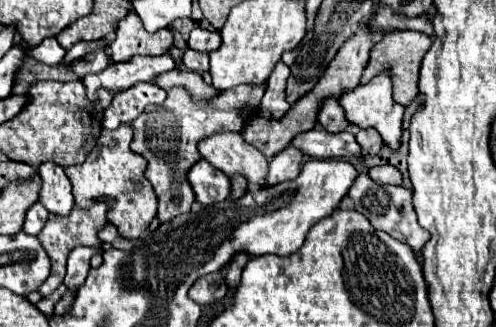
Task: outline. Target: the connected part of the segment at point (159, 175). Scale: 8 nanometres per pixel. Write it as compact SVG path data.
M239 85L237 89L223 91L221 97L207 109L199 109L189 101L189 95L183 89L171 89L163 105L149 105L133 123L133 151L141 153L147 159L145 177L151 181L159 197L157 219L161 223L171 221L181 213L189 213L195 201L195 193L185 177L189 167L201 159L197 143L219 131L241 131L243 121L237 115L241 105L257 105L265 93L265 85Z

